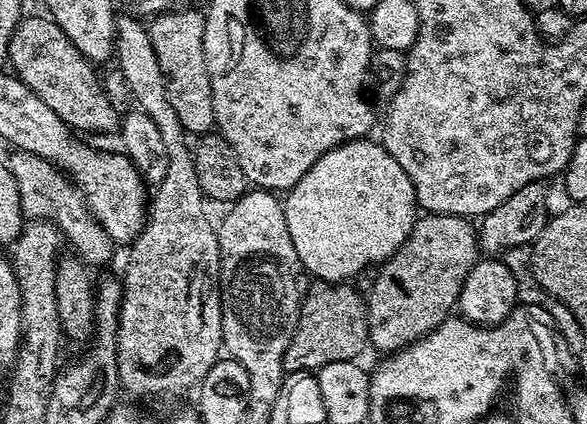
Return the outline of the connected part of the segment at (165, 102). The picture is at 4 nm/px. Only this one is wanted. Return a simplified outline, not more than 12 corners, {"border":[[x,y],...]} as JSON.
{"border":[[115,23],[169,151],[121,273],[135,398],[196,389],[223,350],[219,236],[150,29]]}

